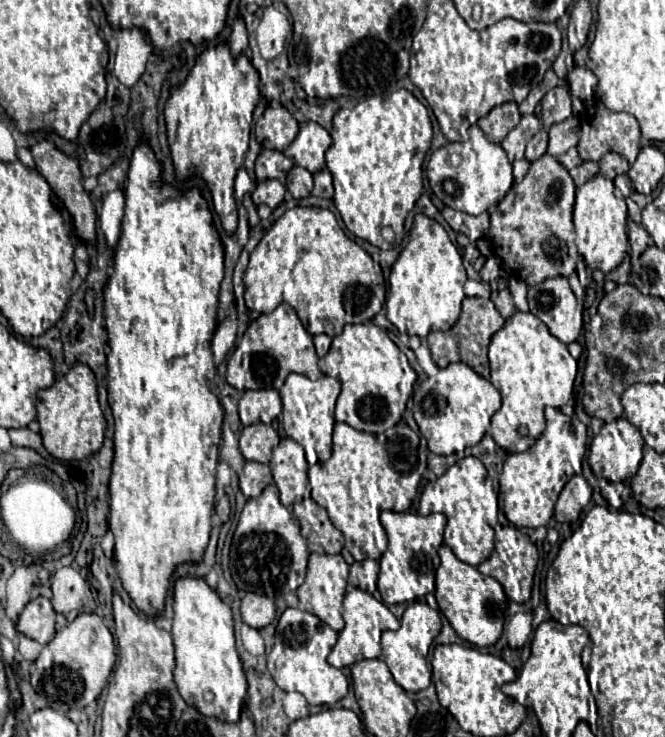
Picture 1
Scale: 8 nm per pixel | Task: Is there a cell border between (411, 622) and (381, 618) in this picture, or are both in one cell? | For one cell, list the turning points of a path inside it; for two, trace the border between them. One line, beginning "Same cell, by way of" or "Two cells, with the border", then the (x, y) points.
Two cells, with the border (381, 657), (381, 636), (383, 635), (383, 632), (386, 631), (397, 631), (400, 628), (400, 619)

